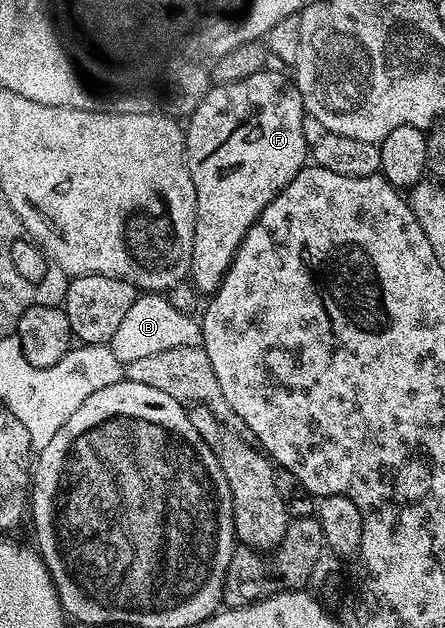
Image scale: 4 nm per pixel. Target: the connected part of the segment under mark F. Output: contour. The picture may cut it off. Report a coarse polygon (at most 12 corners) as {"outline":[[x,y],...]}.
{"outline":[[289,75],[213,85],[186,120],[190,282],[211,296],[310,158]]}

